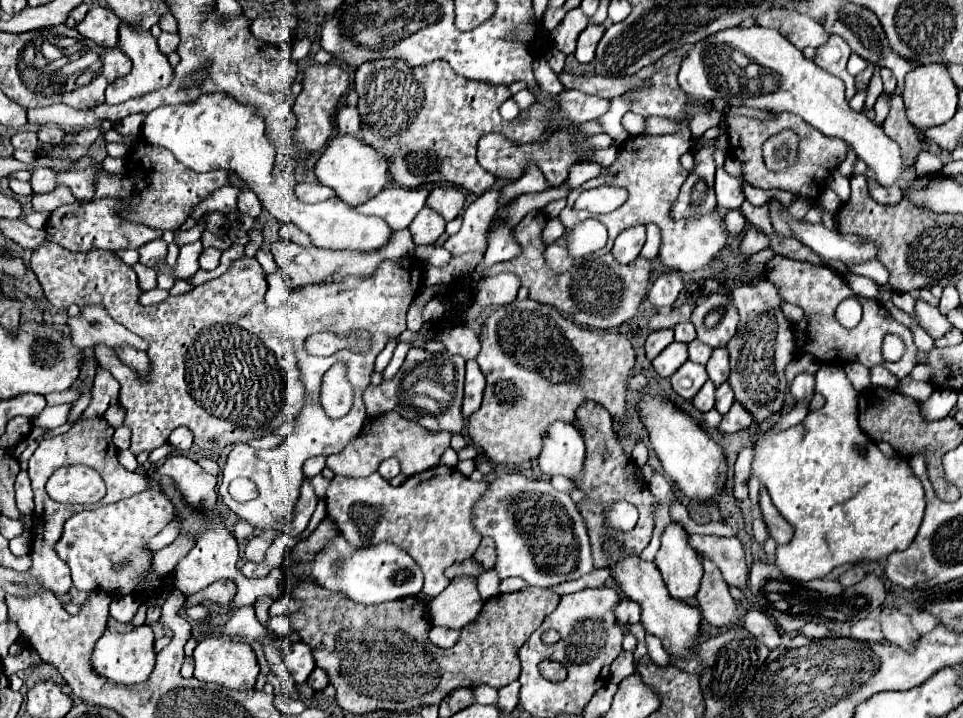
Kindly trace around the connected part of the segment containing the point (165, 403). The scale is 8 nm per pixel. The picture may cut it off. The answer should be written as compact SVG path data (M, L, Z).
M54 242L36 248L30 258L30 270L36 274L44 298L58 310L68 310L72 304L102 306L118 324L136 332L148 342L150 372L146 380L132 376L132 368L116 356L114 348L106 344L94 346L94 356L120 383L120 406L126 410L126 426L132 430L130 452L152 452L168 442L168 436L178 426L188 426L194 432L194 442L204 450L222 450L226 446L248 442L252 438L262 438L266 434L276 434L278 428L300 414L304 404L304 384L300 382L300 368L292 348L278 342L276 336L264 326L266 302L264 294L268 290L266 274L256 258L240 258L232 262L230 270L216 280L194 286L190 292L180 296L168 296L164 302L154 306L140 304L142 288L138 284L136 272L120 260L112 250L92 250L88 254L72 254Z

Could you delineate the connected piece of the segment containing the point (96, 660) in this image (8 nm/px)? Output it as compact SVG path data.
M142 624L136 626L132 632L128 634L118 634L118 632L110 632L106 630L102 634L102 638L96 642L94 646L94 654L92 654L92 664L94 670L102 676L106 676L112 682L118 684L138 684L142 680L146 680L154 668L154 632L152 626Z

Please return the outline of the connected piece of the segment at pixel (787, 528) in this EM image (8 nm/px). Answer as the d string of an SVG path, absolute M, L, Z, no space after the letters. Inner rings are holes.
M760 488L760 498L758 498L758 504L760 504L760 510L762 510L762 520L766 522L766 528L768 528L768 534L778 542L778 544L786 544L790 542L794 530L792 526L776 512L766 488Z

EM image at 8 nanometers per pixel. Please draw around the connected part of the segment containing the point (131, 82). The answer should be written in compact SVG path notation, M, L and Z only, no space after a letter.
M126 24L120 26L120 44L122 52L132 60L132 70L124 78L118 78L110 88L106 88L106 104L118 104L126 102L134 96L142 96L148 92L154 92L156 88L166 88L174 78L174 68L170 66L168 58L158 50L156 40L150 32L138 32L138 28L130 28Z

